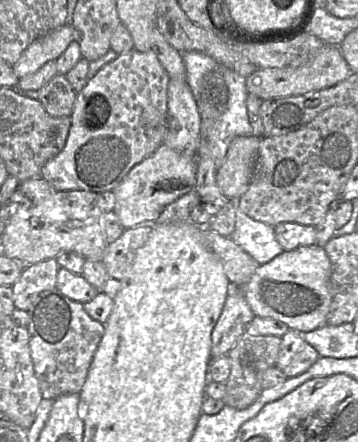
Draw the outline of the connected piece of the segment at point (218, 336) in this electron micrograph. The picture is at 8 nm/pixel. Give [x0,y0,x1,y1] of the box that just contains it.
[211,287,255,359]

